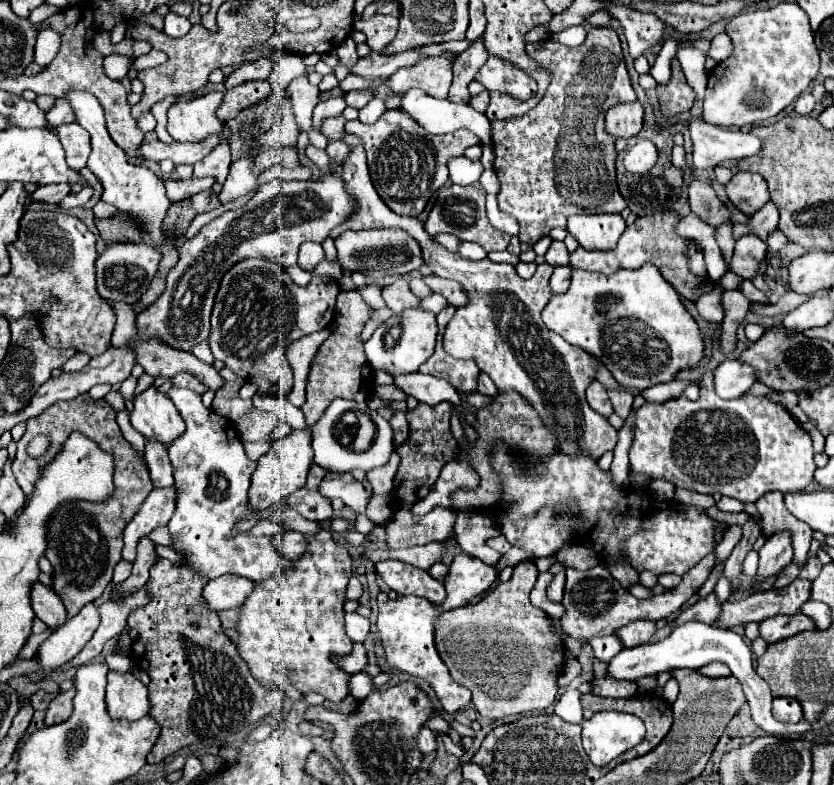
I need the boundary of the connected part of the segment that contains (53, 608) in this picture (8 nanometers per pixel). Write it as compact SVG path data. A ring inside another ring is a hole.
M36 582L32 590L32 608L34 608L34 614L50 630L56 630L66 622L66 608L62 606L62 600L40 582Z

